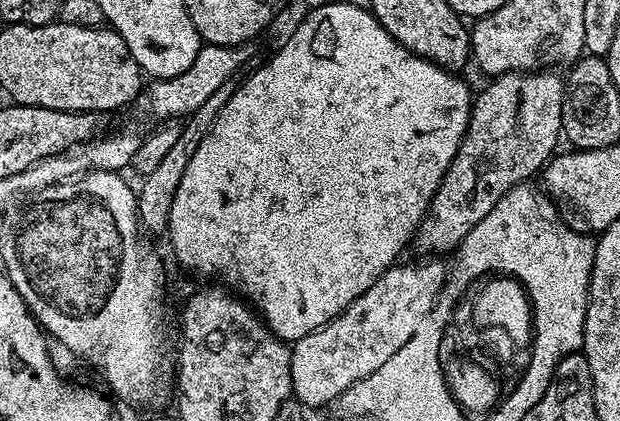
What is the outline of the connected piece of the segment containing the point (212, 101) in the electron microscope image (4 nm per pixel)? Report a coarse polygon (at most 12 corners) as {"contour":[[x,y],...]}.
{"contour":[[232,75],[185,120],[176,143],[141,182],[141,226],[167,228],[171,201],[200,139],[236,92]]}

